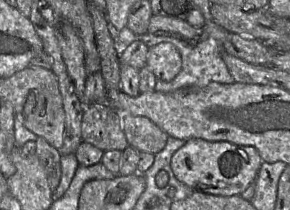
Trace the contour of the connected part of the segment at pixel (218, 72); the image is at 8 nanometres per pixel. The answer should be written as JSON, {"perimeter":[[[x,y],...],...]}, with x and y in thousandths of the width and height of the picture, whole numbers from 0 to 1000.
{"perimeter":[[[438,129],[414,148],[400,148],[386,133],[386,171],[403,219],[407,262],[414,257],[414,229],[434,224],[462,195],[490,195],[510,224],[566,200],[590,205],[607,224],[628,281],[624,338],[590,386],[559,386],[541,376],[534,400],[534,429],[541,438],[583,443],[652,414],[697,419],[728,390],[748,390],[759,400],[797,400],[810,390],[766,281],[766,205],[748,195],[734,171],[717,171],[710,186],[683,195],[676,210],[655,210],[610,181],[534,167],[514,152],[493,167],[472,167],[448,148]]]}

